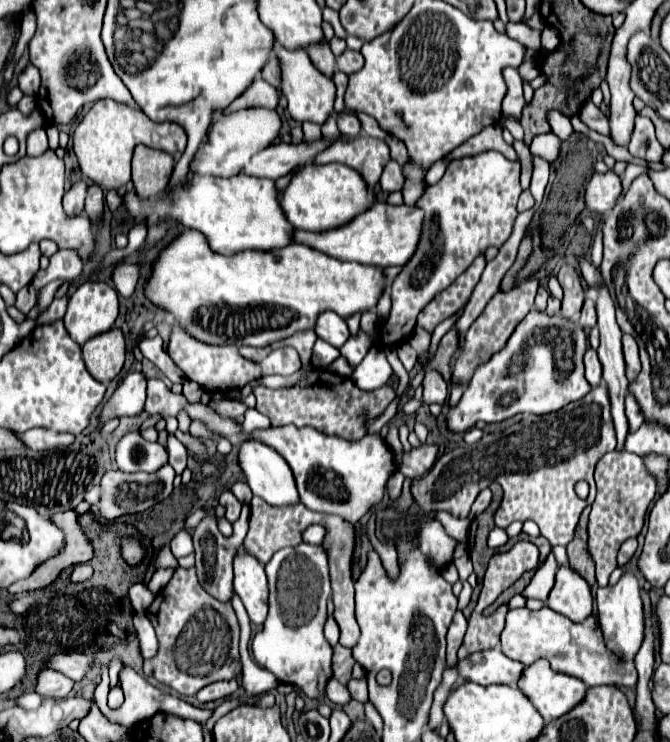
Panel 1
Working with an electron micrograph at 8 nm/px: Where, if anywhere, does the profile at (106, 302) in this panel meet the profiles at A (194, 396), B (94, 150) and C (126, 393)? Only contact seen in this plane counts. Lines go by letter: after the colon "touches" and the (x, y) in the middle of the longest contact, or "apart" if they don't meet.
A: apart
B: apart
C: apart

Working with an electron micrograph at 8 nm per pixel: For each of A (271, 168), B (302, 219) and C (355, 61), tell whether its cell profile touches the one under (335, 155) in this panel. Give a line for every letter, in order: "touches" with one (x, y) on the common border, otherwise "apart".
A: touches (331, 146)
B: touches (347, 167)
C: apart

